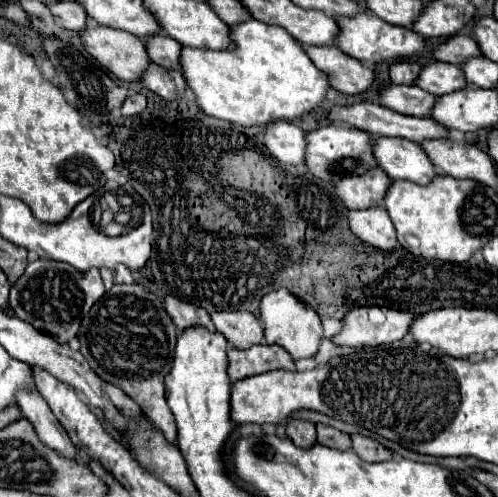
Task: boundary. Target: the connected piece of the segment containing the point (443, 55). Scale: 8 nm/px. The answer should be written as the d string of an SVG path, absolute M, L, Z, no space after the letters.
M456 34L452 38L448 38L444 44L440 44L434 50L434 58L442 60L442 62L450 62L450 64L464 64L470 58L478 58L482 56L482 50L478 48L476 40L464 34Z

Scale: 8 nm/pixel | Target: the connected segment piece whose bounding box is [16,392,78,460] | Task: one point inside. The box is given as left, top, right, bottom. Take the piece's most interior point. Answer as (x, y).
(49, 430)

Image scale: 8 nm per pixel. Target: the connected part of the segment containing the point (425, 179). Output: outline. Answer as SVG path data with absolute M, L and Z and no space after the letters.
M378 138L374 156L380 164L380 168L392 178L392 180L410 180L416 184L430 184L438 176L436 166L430 158L426 158L426 152L420 144L414 144L412 140L402 138Z

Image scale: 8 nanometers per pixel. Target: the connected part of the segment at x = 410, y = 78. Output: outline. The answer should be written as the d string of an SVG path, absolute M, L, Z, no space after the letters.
M398 62L390 66L390 78L394 84L416 84L416 78L420 74L418 62Z

